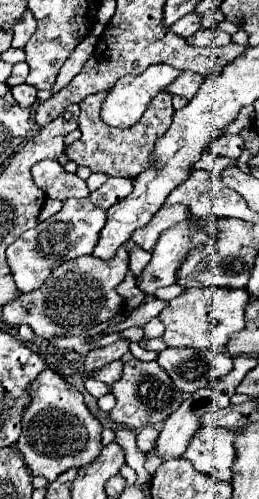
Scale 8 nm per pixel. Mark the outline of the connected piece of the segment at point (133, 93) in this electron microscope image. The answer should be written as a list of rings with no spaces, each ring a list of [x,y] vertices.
[[[154,64],[138,76],[122,76],[118,80],[118,84],[114,84],[112,92],[108,94],[108,98],[102,104],[102,120],[110,126],[116,126],[116,128],[128,128],[128,126],[136,124],[140,120],[140,116],[144,114],[144,110],[148,108],[152,96],[158,94],[160,90],[164,90],[168,84],[172,84],[174,78],[180,74],[182,72],[178,72],[176,68],[170,68],[168,64]]]

